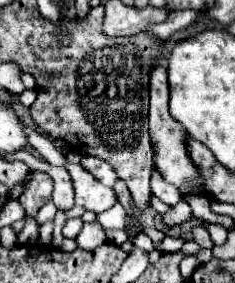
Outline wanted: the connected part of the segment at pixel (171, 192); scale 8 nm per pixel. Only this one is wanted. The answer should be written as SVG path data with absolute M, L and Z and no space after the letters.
M158 171L152 173L152 193L154 193L160 201L164 201L166 205L176 205L176 203L182 199L180 191L178 191L174 185L166 183L166 181L160 177Z

